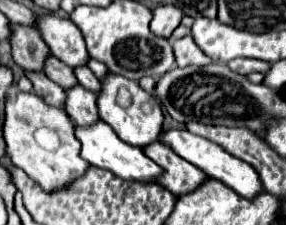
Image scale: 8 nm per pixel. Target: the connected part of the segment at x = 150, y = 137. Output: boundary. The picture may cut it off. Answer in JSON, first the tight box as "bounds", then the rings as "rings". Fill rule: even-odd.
{"bounds":[98,74,164,146],"rings":[[[108,74],[102,82],[102,90],[98,94],[98,112],[100,112],[100,118],[110,124],[114,128],[114,132],[124,140],[128,142],[130,146],[148,146],[152,142],[156,142],[162,134],[162,126],[164,126],[164,112],[162,112],[162,106],[156,98],[156,94],[148,94],[146,90],[142,90],[138,86],[138,82],[134,80],[126,80],[124,76],[116,76],[116,74]],[[120,88],[128,88],[130,96],[132,96],[132,104],[128,108],[122,108],[118,106],[118,90]]]}

